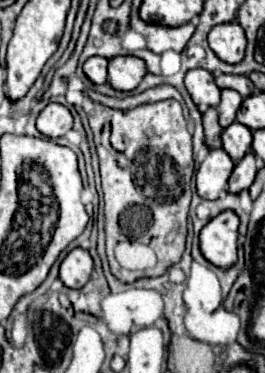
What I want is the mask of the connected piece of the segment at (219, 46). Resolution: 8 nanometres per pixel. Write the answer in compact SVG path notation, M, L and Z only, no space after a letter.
M236 22L218 24L210 30L208 44L220 60L224 60L226 64L238 64L244 58L246 36L244 36L244 30L240 28L240 24L236 24Z

